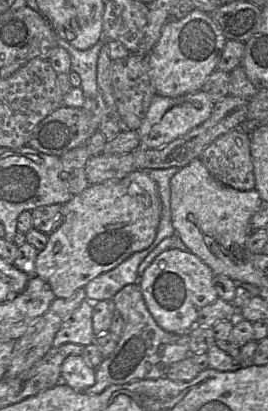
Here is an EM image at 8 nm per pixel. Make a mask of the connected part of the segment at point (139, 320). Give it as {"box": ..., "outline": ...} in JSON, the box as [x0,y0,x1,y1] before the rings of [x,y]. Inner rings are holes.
{"box":[83,283,189,394],"outline":[[[138,283],[128,284],[121,288],[110,302],[114,311],[117,311],[123,319],[123,332],[113,352],[103,358],[95,369],[95,383],[83,393],[99,394],[111,385],[164,377],[172,364],[189,356],[188,333],[172,333],[159,327],[146,307]]]}

